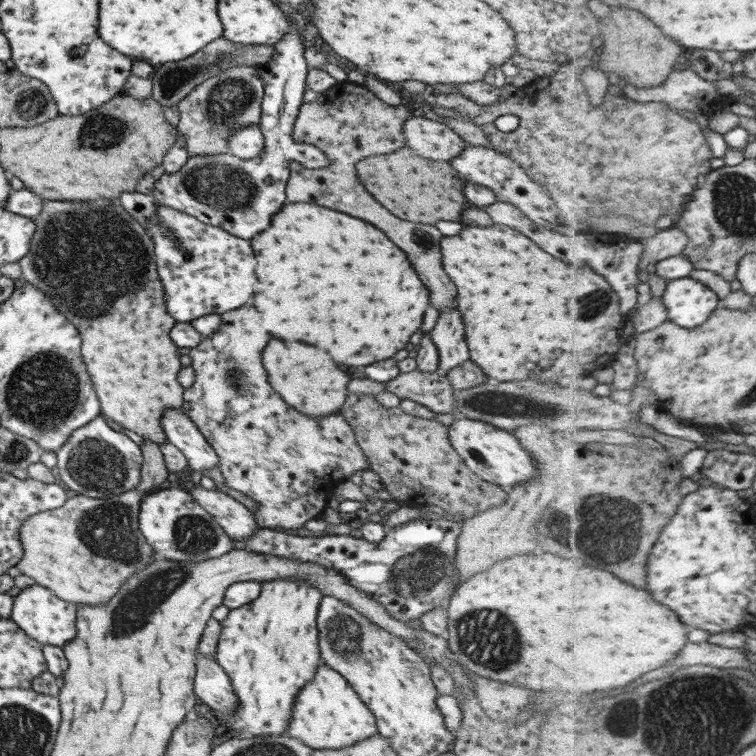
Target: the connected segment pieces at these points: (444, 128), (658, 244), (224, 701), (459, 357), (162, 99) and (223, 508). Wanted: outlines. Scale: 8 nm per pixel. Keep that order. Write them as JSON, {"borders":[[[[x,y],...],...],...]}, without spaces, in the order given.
{"borders":[[[[424,116],[404,121],[406,144],[430,160],[452,160],[468,143],[448,125]]],[[[678,226],[662,230],[648,240],[645,240],[646,250],[643,267],[651,270],[660,261],[682,255],[691,241],[690,235]]],[[[199,651],[193,689],[203,704],[222,712],[223,716],[233,716],[239,707],[238,697],[226,671],[216,660]]],[[[458,306],[440,312],[438,324],[429,332],[438,352],[438,372],[446,374],[451,368],[468,361],[468,346],[464,340],[464,320]]],[[[214,40],[204,50],[196,52],[190,58],[184,58],[180,62],[168,62],[160,68],[154,68],[151,73],[152,98],[157,100],[163,107],[177,105],[189,92],[207,80],[208,77],[216,76],[228,67],[260,66],[270,62],[274,47],[268,44],[234,44],[229,40]]],[[[191,485],[187,490],[190,489],[195,501],[215,518],[232,540],[249,539],[259,529],[253,512],[228,494],[205,485]]]]}

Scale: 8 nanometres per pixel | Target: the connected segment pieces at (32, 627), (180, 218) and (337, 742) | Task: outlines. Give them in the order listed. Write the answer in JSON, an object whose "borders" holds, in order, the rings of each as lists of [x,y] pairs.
{"borders":[[[[35,584],[23,588],[17,596],[13,597],[11,619],[31,639],[37,640],[40,644],[63,647],[76,636],[76,613],[76,603],[66,602],[51,590]]],[[[158,205],[155,213],[147,222],[147,233],[154,243],[155,261],[159,279],[166,293],[166,311],[176,323],[191,323],[196,318],[210,314],[220,314],[244,306],[254,294],[254,266],[250,240],[231,235],[222,228],[204,224],[191,214],[180,212],[166,205]]],[[[324,664],[318,666],[318,672],[310,682],[302,685],[293,706],[286,734],[316,750],[349,747],[377,733],[375,715],[358,693],[348,686],[348,681]]]]}

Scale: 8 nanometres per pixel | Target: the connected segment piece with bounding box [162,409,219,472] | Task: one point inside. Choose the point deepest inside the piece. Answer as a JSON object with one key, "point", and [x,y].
{"point":[179,430]}

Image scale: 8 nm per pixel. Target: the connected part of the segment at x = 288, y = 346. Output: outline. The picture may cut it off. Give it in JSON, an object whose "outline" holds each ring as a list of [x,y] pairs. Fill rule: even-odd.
{"outline":[[[272,338],[262,352],[262,363],[268,372],[270,386],[286,401],[286,404],[305,415],[321,417],[340,411],[349,394],[348,374],[342,372],[330,356],[326,356],[314,346],[282,342]]]}

